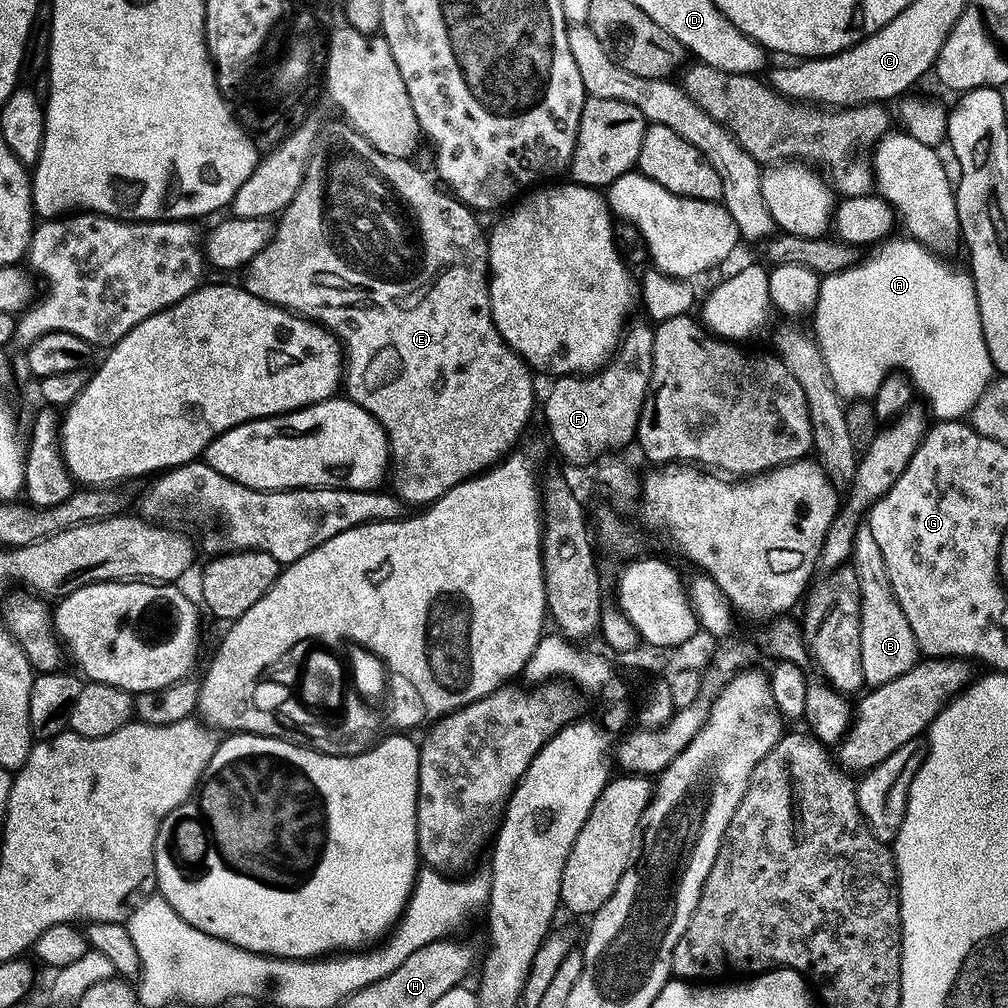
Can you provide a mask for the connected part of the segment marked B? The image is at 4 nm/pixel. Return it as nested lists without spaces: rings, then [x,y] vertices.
[[[862,524],[852,544],[850,565],[854,570],[854,584],[860,593],[860,641],[862,642],[862,670],[865,685],[873,688],[884,685],[904,673],[908,673],[919,661],[920,651],[913,630],[893,596],[889,575],[882,561],[882,550],[870,533],[867,524]]]

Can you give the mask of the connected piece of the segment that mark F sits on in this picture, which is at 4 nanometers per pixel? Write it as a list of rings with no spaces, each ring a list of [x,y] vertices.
[[[629,323],[615,352],[600,371],[557,376],[551,381],[555,392],[544,402],[544,418],[557,452],[570,465],[589,467],[611,449],[608,447],[612,444],[612,422],[616,426],[629,422],[628,434],[636,434],[634,422],[640,419],[652,377],[654,328],[648,324]]]

